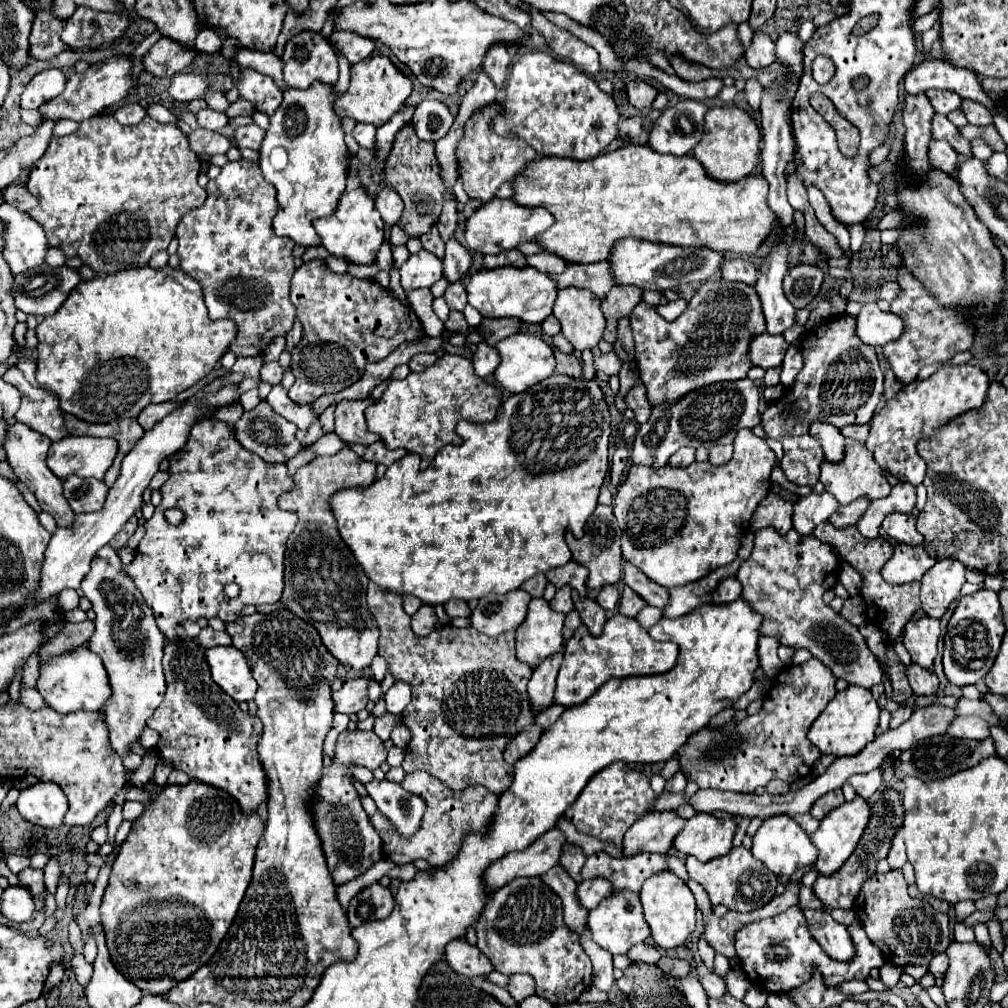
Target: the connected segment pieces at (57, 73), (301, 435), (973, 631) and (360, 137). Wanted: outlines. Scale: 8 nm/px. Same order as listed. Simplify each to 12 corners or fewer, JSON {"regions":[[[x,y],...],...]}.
{"regions":[[[61,69],[37,73],[21,95],[21,107],[39,109],[63,93]],[[319,421],[307,431],[297,431],[297,439],[303,447],[315,443],[323,431]],[[995,591],[961,597],[945,635],[943,669],[975,685],[1001,647]],[[357,123],[353,137],[361,147],[375,147],[375,125]]]}

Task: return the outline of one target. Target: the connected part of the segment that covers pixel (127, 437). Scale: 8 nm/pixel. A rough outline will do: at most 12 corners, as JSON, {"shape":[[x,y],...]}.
{"shape":[[67,413],[69,433],[113,437],[119,451],[105,473],[105,483],[119,477],[123,457],[143,437],[137,419],[87,423]]}

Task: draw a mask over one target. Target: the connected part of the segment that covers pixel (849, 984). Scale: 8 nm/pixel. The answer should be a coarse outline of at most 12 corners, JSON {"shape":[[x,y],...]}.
{"shape":[[845,981],[837,985],[843,995],[869,991],[865,981]]}

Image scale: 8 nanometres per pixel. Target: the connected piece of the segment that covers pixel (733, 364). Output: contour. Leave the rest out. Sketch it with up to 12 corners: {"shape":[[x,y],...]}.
{"shape":[[703,283],[665,321],[629,319],[651,407],[745,379],[755,287]]}

